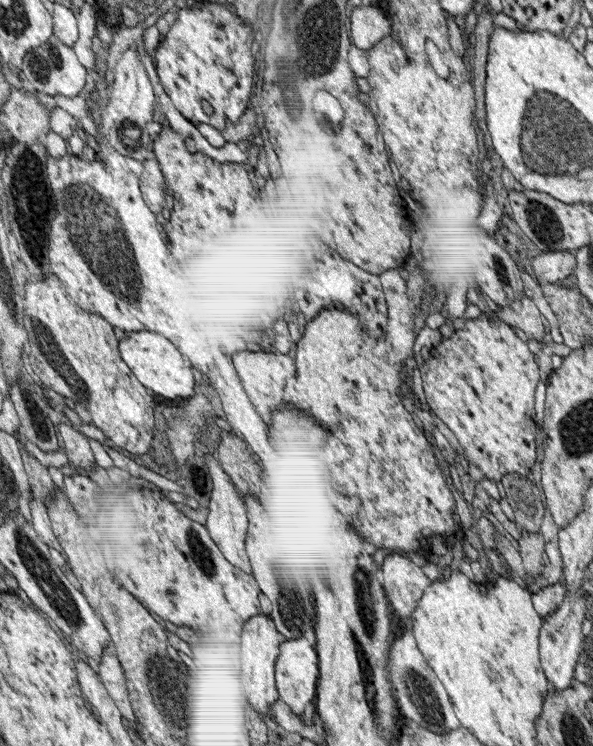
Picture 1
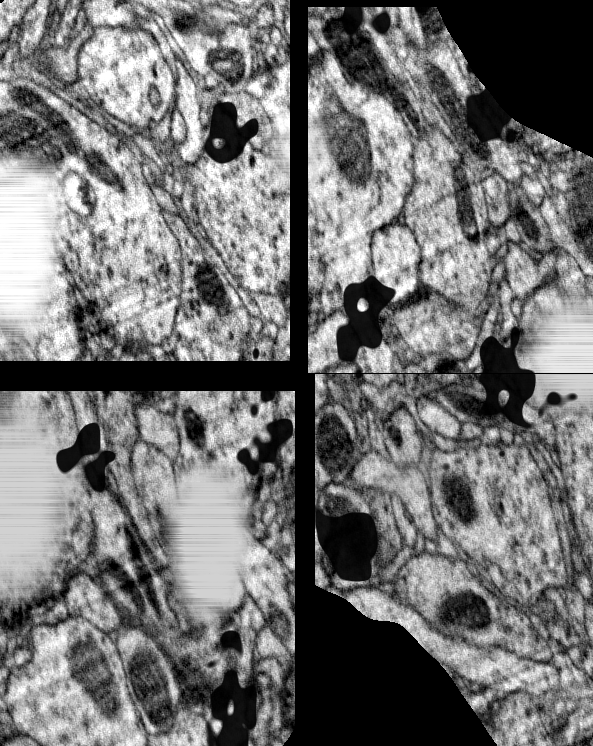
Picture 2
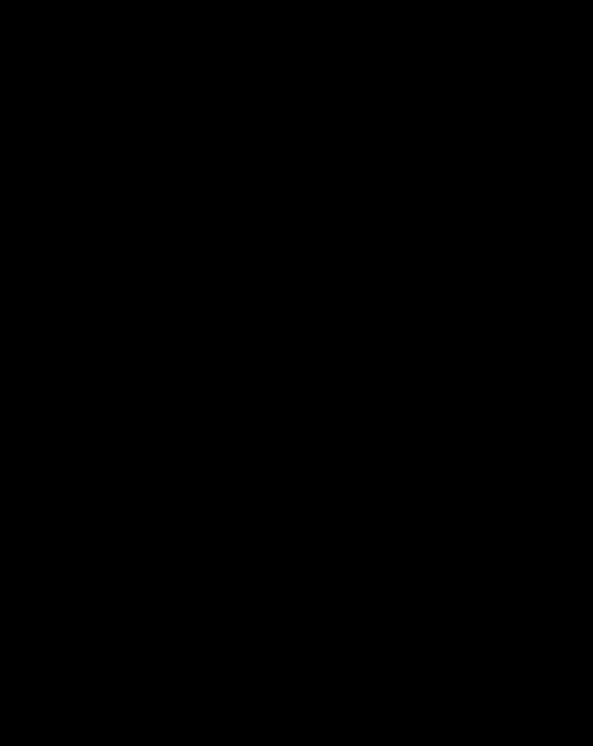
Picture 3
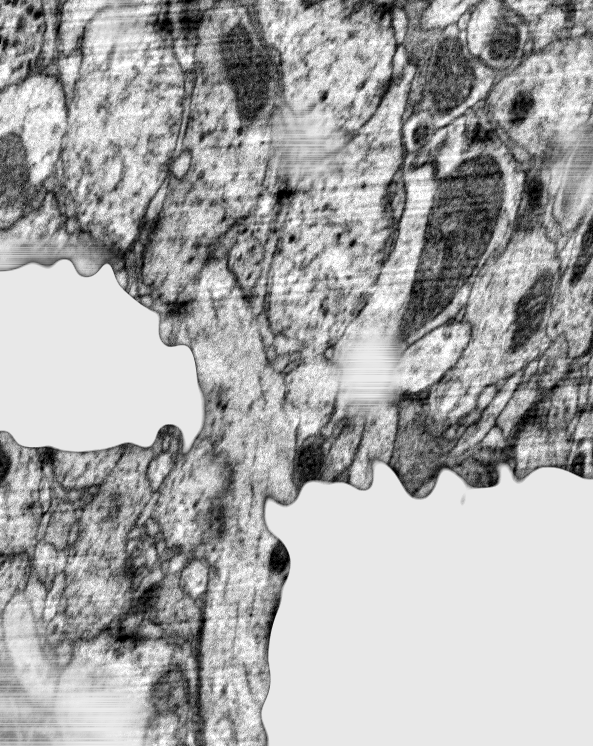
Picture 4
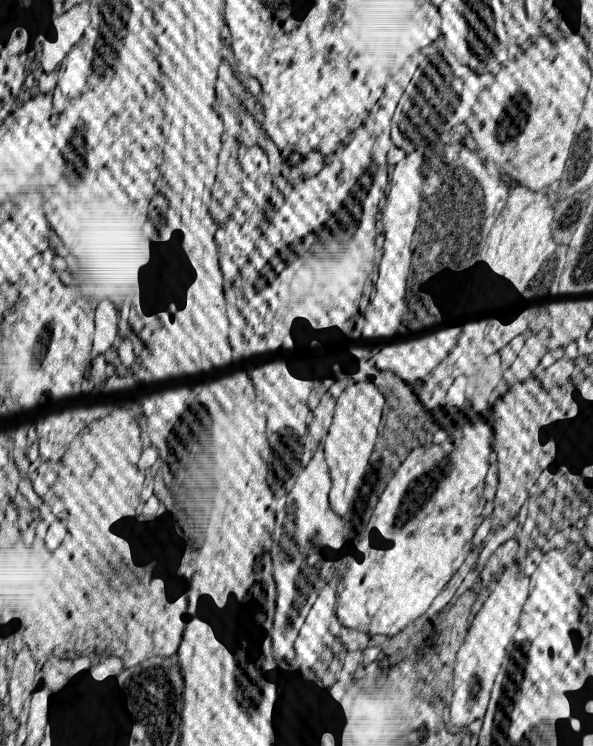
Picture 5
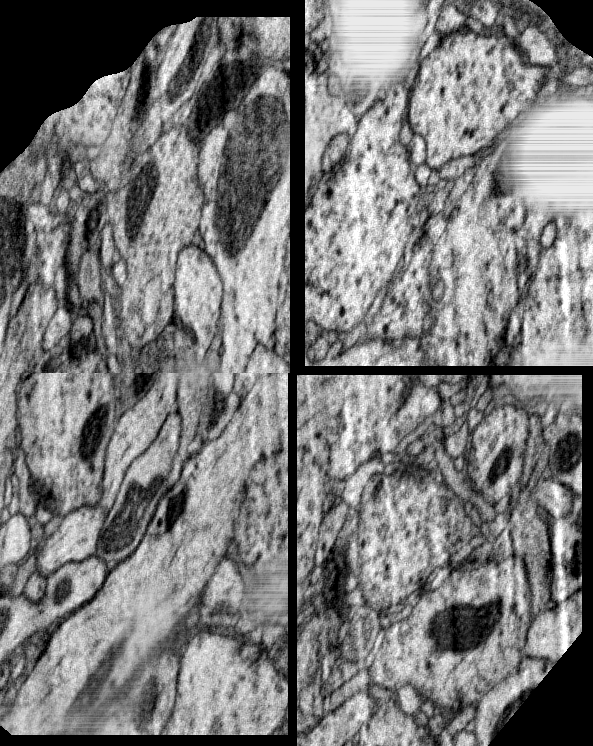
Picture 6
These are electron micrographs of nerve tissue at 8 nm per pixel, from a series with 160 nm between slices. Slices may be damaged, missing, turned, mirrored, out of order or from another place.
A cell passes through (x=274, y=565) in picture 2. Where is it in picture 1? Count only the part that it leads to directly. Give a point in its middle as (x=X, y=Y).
(x=260, y=645)

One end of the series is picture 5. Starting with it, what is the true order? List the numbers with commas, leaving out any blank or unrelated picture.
5, 4, 6, 1, 2

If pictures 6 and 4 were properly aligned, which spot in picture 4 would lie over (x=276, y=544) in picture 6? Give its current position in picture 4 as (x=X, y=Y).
(x=188, y=522)

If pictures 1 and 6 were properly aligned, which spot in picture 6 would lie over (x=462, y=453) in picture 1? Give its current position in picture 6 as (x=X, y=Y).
(x=344, y=548)

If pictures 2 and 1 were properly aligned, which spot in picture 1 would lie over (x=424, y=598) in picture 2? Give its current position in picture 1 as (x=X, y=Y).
(x=588, y=389)

